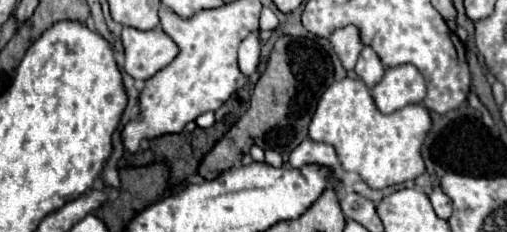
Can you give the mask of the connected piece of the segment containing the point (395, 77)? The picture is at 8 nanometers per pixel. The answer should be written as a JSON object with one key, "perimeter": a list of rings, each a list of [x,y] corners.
{"perimeter":[[[399,65],[385,71],[385,77],[371,89],[381,113],[393,113],[411,103],[423,103],[425,79],[413,65]]]}

